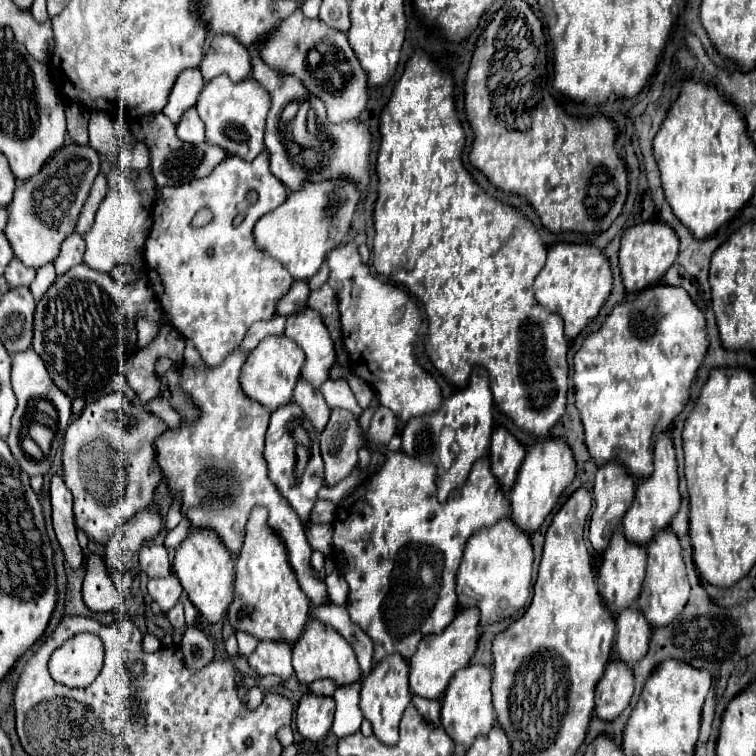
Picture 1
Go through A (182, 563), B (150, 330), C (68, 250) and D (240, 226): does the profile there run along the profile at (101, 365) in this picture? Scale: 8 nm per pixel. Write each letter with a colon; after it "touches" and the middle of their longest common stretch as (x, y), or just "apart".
A: apart
B: touches (136, 326)
C: touches (70, 269)
D: touches (154, 295)

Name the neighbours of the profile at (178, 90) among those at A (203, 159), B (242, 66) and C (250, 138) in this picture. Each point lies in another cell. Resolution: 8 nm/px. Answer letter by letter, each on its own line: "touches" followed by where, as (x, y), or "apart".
A: touches (168, 118)
B: touches (202, 75)
C: touches (199, 93)

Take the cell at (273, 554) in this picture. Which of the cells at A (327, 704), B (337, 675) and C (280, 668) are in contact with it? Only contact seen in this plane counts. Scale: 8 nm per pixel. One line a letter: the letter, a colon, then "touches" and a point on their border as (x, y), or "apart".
A: apart
B: touches (302, 631)
C: touches (276, 640)

